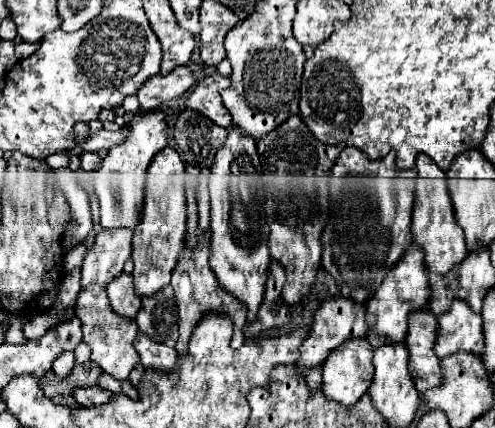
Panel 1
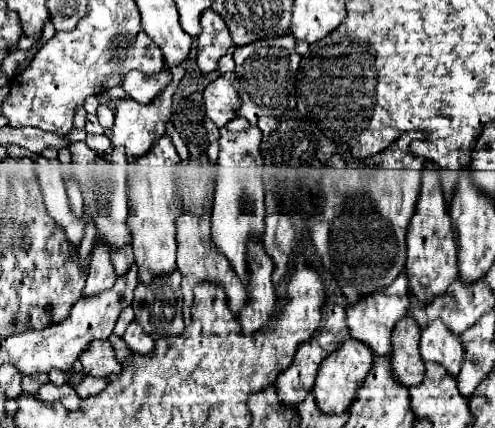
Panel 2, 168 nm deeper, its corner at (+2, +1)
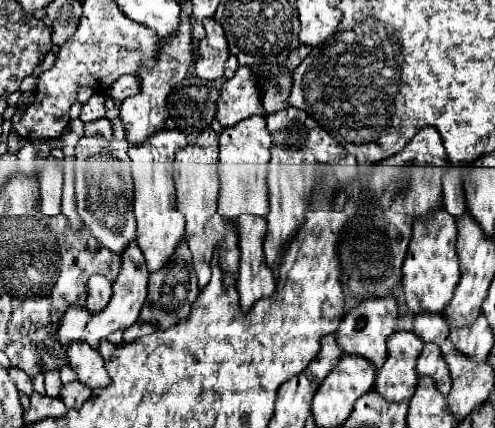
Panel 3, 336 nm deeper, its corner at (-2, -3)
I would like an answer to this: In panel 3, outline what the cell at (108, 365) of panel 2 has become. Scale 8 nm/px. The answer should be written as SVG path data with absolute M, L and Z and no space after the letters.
M74 341L68 347L68 365L76 371L78 381L88 385L90 389L108 387L112 383L102 355L84 341Z

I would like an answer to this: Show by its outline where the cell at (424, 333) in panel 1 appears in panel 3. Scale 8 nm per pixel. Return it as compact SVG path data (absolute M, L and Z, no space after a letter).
M396 331L388 337L388 359L378 369L374 389L380 391L388 401L410 399L420 379L416 361L424 341L412 331Z

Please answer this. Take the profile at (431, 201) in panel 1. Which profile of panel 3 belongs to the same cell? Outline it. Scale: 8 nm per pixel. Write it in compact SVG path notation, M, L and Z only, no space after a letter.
M436 209L424 219L414 221L408 255L402 267L402 285L406 305L412 313L442 313L450 303L460 281L460 265L456 255L456 221L444 209Z

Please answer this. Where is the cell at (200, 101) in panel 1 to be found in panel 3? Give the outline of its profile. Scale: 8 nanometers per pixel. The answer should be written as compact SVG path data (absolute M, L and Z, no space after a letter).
M238 67L236 75L224 81L220 89L220 99L216 101L216 119L222 127L232 127L240 119L262 115L260 91L256 89L256 77L252 77L250 67Z

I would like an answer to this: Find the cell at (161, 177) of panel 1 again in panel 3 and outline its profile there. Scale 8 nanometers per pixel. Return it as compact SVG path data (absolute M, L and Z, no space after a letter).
M162 129L142 145L130 145L128 157L132 161L134 179L134 215L136 215L136 241L146 257L148 271L154 273L174 255L184 235L184 217L176 209L176 193L172 179L172 163L178 149L186 147L186 137L178 129Z

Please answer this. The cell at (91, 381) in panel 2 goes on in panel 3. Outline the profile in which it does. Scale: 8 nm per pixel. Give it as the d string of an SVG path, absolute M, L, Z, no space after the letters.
M72 381L70 385L64 385L60 391L60 399L64 401L64 405L68 407L80 407L84 401L88 401L92 397L92 389L86 387L80 381Z

